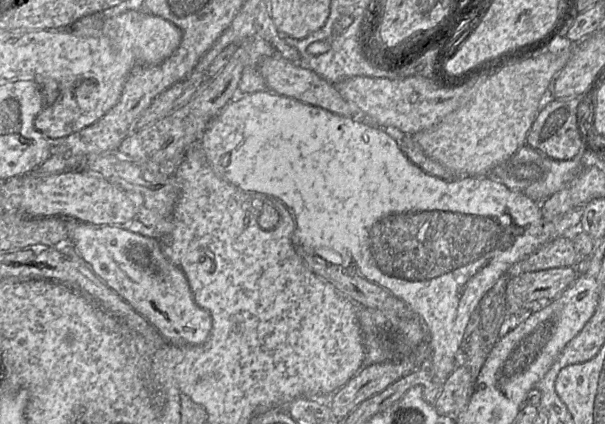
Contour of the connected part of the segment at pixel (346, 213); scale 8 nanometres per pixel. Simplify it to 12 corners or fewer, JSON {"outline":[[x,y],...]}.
{"outline":[[268,90],[199,145],[294,246],[426,326],[443,384],[502,275],[579,229]]}

